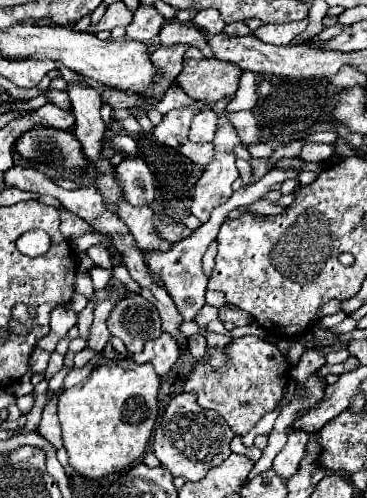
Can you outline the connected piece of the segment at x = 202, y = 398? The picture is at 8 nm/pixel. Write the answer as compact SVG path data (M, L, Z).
M259 336L235 338L229 346L225 346L225 350L231 356L231 362L225 368L213 370L207 360L199 362L193 366L183 390L197 394L199 406L219 412L235 434L247 434L281 402L283 390L289 384L289 364L275 344L269 344Z

